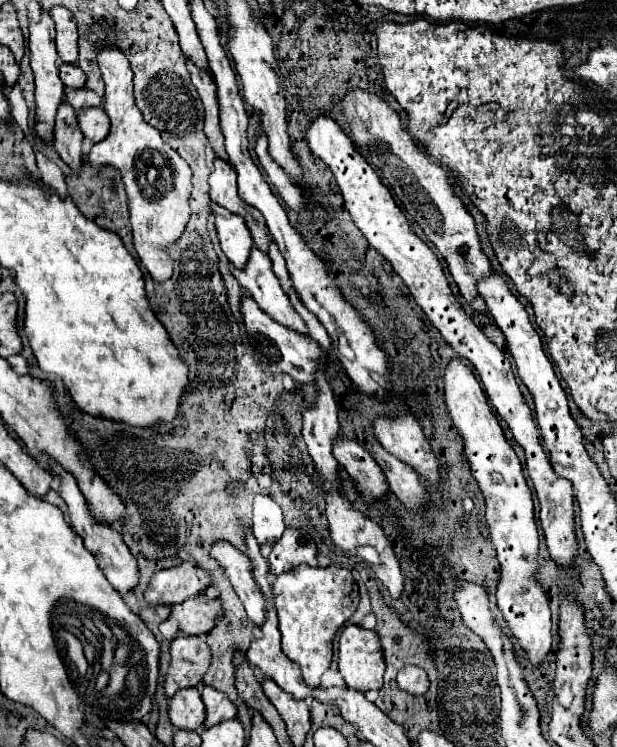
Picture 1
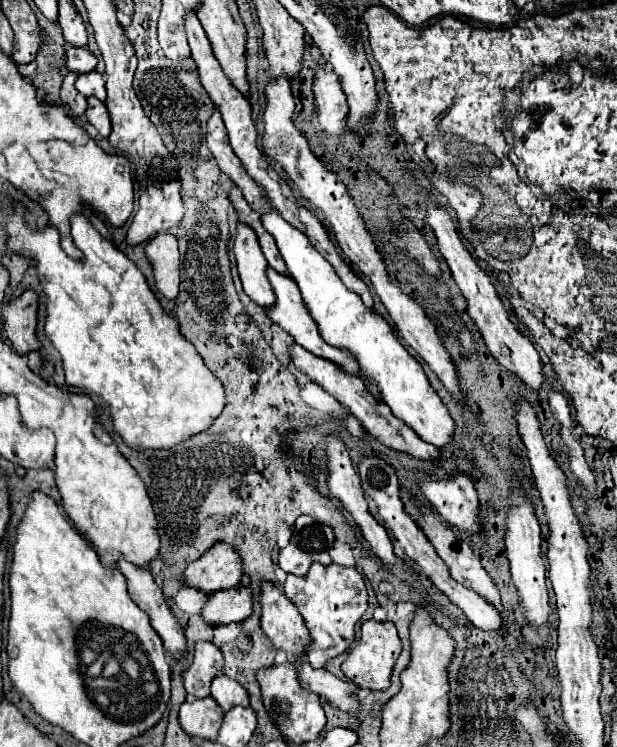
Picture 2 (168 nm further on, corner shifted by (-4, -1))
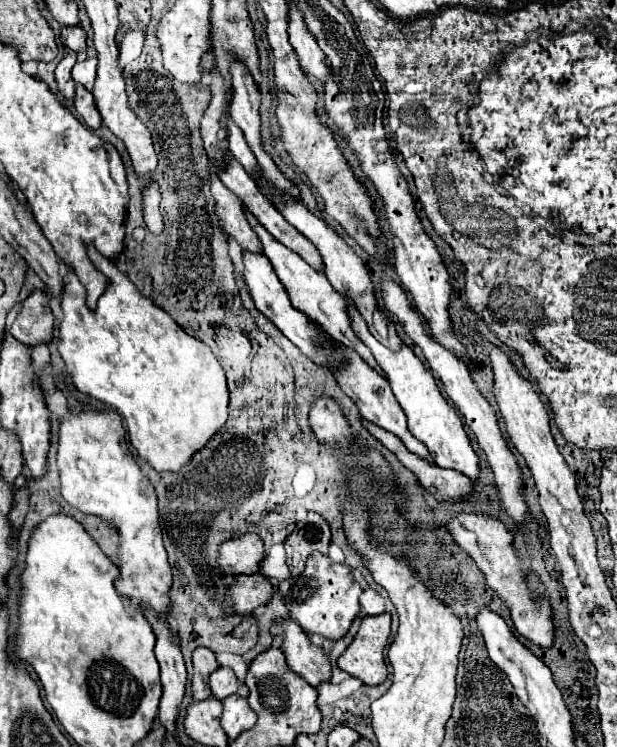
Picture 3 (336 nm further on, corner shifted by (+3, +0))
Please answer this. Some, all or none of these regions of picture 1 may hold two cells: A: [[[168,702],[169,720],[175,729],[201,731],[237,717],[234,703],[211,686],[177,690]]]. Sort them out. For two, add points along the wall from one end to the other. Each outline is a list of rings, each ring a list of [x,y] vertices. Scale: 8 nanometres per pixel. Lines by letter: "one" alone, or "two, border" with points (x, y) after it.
A: two, border (200, 688), (201, 701), (205, 712), (202, 722), (203, 728)

